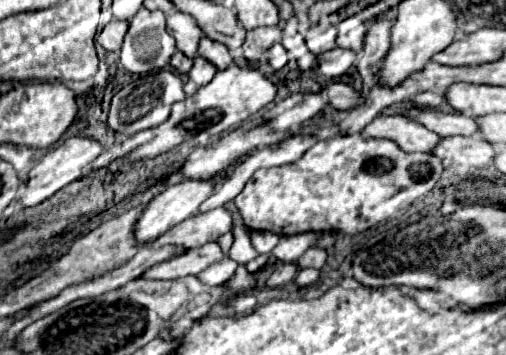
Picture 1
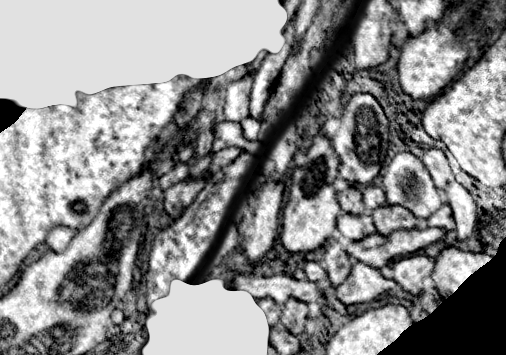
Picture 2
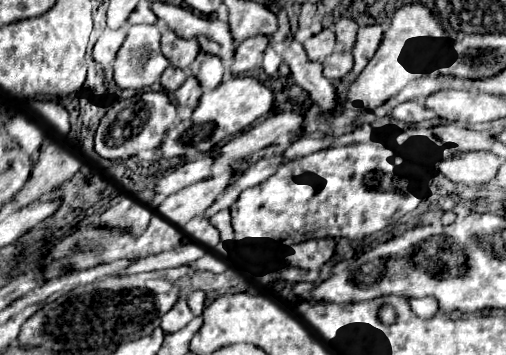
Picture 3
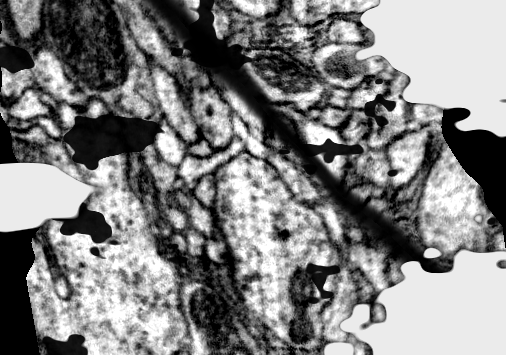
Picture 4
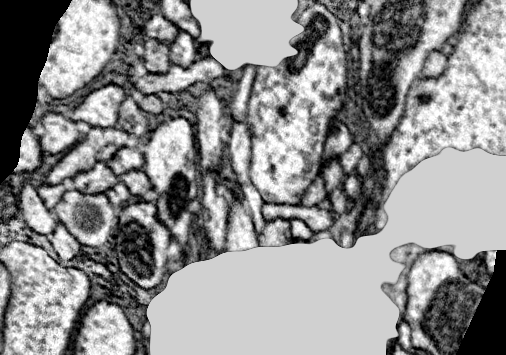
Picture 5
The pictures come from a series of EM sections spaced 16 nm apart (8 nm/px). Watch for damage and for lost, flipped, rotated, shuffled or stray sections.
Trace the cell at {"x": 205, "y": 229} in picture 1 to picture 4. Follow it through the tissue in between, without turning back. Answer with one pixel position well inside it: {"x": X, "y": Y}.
{"x": 214, "y": 121}

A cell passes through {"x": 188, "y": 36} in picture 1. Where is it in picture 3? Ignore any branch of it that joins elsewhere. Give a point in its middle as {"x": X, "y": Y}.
{"x": 182, "y": 53}

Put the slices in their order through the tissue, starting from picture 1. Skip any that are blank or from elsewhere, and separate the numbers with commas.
1, 4, 5, 2, 3

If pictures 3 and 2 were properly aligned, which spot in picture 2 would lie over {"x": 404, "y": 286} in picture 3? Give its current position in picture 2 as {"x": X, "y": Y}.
{"x": 89, "y": 238}

